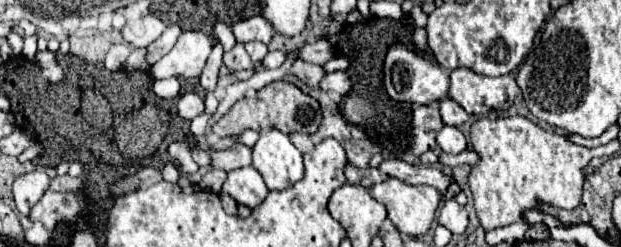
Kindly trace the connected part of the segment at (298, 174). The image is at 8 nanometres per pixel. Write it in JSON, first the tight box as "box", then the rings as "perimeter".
{"box":[252,128,304,190],"perimeter":[[[272,128],[266,134],[260,134],[258,142],[252,148],[252,166],[262,174],[270,190],[284,190],[304,176],[302,152],[290,142],[290,136],[282,134],[278,128]]]}

